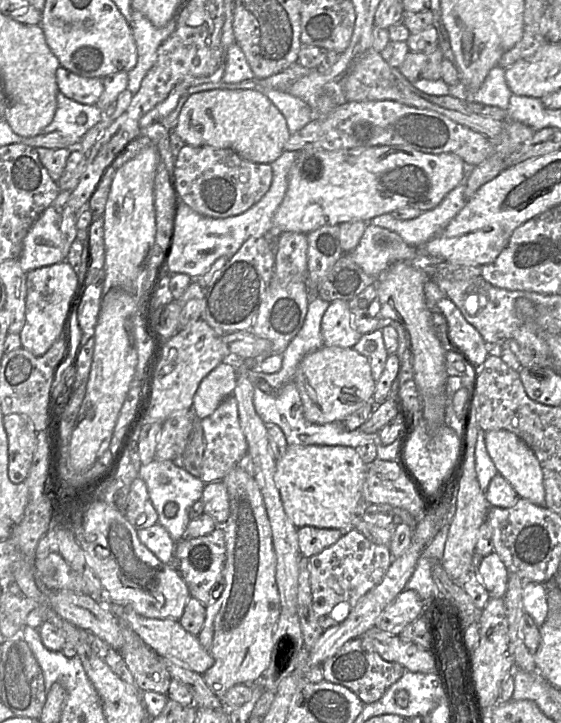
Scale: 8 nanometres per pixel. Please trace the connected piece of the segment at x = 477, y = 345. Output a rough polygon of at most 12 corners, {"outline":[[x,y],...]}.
{"outline":[[448,297],[437,302],[451,343],[480,368],[491,353]]}

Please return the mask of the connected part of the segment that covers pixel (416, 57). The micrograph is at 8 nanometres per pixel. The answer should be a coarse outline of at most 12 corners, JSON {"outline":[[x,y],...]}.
{"outline":[[439,47],[409,51],[398,70],[410,83],[442,78]]}

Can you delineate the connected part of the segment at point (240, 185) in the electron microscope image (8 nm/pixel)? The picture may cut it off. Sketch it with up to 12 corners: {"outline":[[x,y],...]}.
{"outline":[[185,144],[178,199],[226,218],[269,190],[270,164],[231,149]]}

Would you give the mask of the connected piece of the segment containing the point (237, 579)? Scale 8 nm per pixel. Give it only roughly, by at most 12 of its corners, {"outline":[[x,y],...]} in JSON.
{"outline":[[238,466],[223,590],[197,636],[221,701],[261,683],[281,613],[271,525]]}

